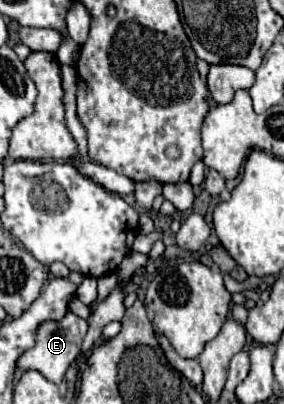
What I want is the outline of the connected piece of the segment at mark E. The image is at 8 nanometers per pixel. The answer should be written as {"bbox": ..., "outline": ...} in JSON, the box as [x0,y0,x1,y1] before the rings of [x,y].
{"bbox":[17,311,87,383],"outline":[[[67,311],[61,321],[51,321],[49,319],[45,323],[41,323],[41,327],[37,329],[35,345],[21,355],[21,359],[17,361],[17,367],[19,369],[25,369],[25,371],[27,369],[35,369],[45,379],[49,379],[53,383],[61,383],[65,371],[75,361],[75,357],[81,353],[81,345],[83,345],[85,333],[87,333],[87,321],[85,319],[79,319],[71,311]]]}

